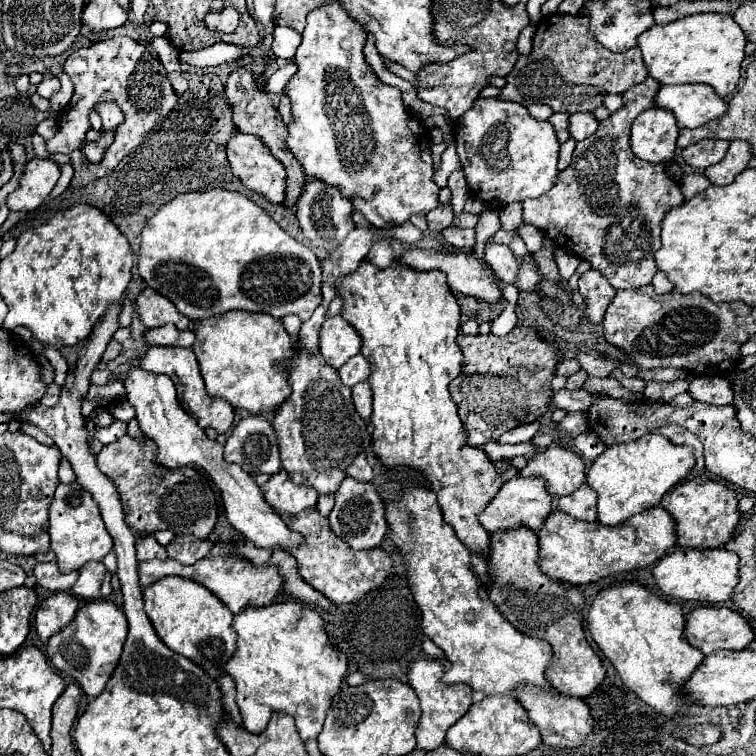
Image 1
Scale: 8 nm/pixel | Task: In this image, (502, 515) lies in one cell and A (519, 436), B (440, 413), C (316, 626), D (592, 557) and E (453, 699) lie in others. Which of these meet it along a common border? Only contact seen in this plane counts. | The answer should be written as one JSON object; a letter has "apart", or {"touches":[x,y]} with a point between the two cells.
{"A":"apart","B":{"touches":[488,503]},"C":"apart","D":{"touches":[546,518]},"E":"apart"}

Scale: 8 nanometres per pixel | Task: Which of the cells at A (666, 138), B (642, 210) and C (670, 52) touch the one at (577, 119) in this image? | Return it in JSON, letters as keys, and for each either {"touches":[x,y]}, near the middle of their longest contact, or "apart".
{"A":"apart","B":{"touches":[590,134]},"C":"apart"}

